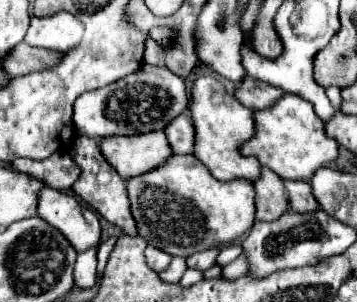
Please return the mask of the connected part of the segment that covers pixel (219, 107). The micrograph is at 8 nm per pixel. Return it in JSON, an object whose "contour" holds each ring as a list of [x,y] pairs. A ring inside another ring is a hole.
{"contour":[[[200,75],[194,81],[192,95],[190,95],[190,117],[196,129],[196,157],[208,167],[208,171],[220,179],[220,181],[232,181],[232,179],[248,179],[256,181],[260,177],[260,163],[254,157],[244,157],[240,153],[240,147],[254,137],[254,113],[248,107],[242,107],[236,97],[230,97],[226,89],[218,83],[212,75]],[[214,89],[222,89],[214,91]]]}

